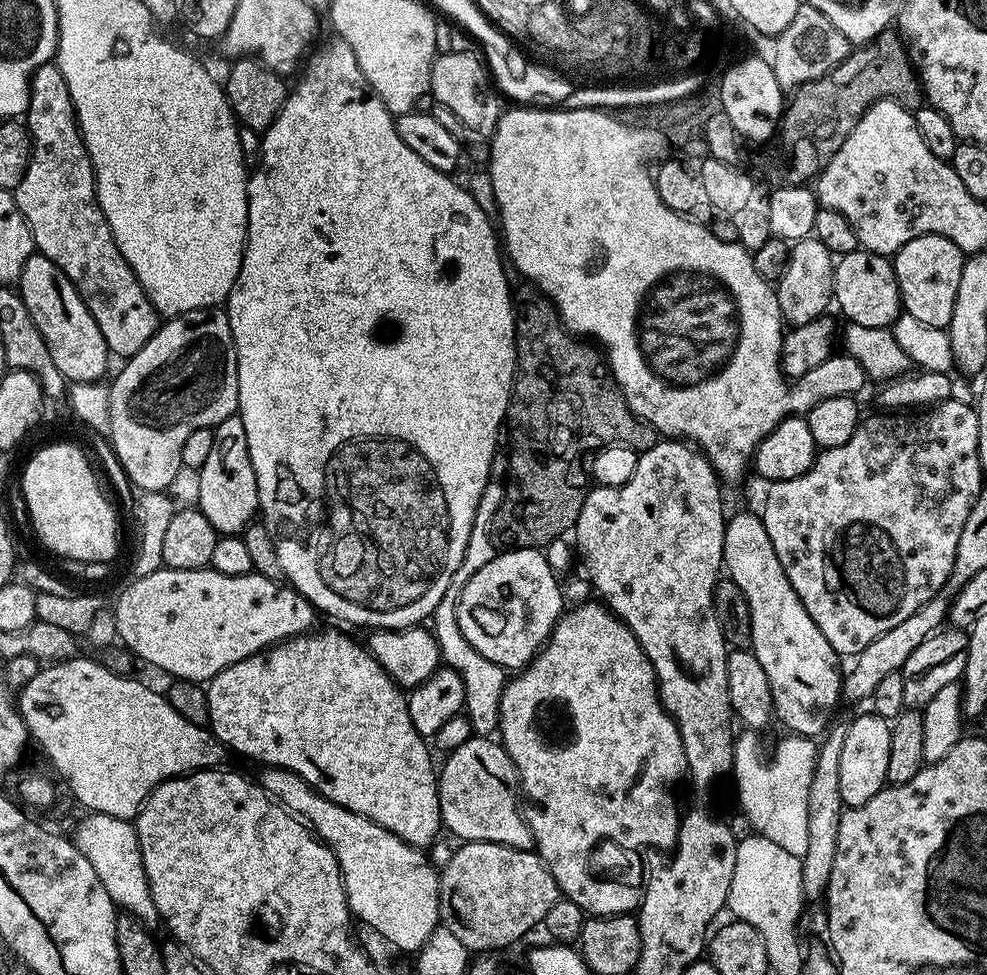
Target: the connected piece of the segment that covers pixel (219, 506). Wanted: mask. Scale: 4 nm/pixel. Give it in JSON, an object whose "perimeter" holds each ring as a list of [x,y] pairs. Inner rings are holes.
{"perimeter":[[[239,415],[227,416],[221,424],[214,428],[214,447],[206,462],[198,469],[200,481],[196,484],[196,500],[199,510],[206,514],[210,526],[218,534],[235,536],[243,533],[249,524],[257,519],[260,511],[260,499],[258,498],[258,478],[254,474],[254,466],[250,462],[250,446],[246,446],[246,426],[242,426]]]}

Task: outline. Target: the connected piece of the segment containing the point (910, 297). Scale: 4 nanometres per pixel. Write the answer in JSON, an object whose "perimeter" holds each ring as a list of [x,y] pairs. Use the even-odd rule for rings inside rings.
{"perimeter":[[[919,236],[897,250],[892,269],[900,287],[903,311],[926,326],[947,329],[954,318],[954,301],[958,298],[958,281],[962,279],[962,266],[966,253],[945,236]]]}

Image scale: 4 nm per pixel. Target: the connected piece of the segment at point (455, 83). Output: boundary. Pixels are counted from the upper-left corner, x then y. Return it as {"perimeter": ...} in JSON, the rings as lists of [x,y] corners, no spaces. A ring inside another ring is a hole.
{"perimeter":[[[444,52],[435,57],[430,70],[430,96],[472,132],[491,138],[500,120],[502,96],[490,79],[489,65],[476,52]]]}

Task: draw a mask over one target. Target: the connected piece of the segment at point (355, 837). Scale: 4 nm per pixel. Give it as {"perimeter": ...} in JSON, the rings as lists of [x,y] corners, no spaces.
{"perimeter":[[[271,766],[265,767],[261,772],[264,772],[260,777],[258,777],[258,783],[261,789],[267,792],[268,795],[276,801],[276,803],[283,804],[284,809],[286,809],[287,812],[292,813],[293,816],[303,820],[305,824],[309,825],[313,833],[315,833],[319,839],[323,840],[324,843],[331,849],[333,855],[336,856],[336,861],[340,863],[340,874],[344,881],[344,893],[348,896],[348,910],[352,913],[353,917],[355,917],[357,921],[367,922],[367,924],[375,926],[379,933],[381,933],[383,937],[387,938],[393,947],[401,953],[402,951],[412,952],[412,954],[419,953],[424,943],[428,938],[430,938],[431,932],[441,923],[440,872],[436,865],[432,863],[431,859],[429,859],[429,857],[425,855],[421,849],[410,846],[406,841],[402,838],[398,838],[390,830],[386,830],[382,826],[375,824],[370,818],[366,818],[362,814],[354,814],[350,810],[346,810],[346,806],[338,806],[338,802],[330,802],[330,798],[326,798],[322,793],[316,791],[312,785],[306,783],[298,774],[294,774],[285,768],[273,768]]]}

